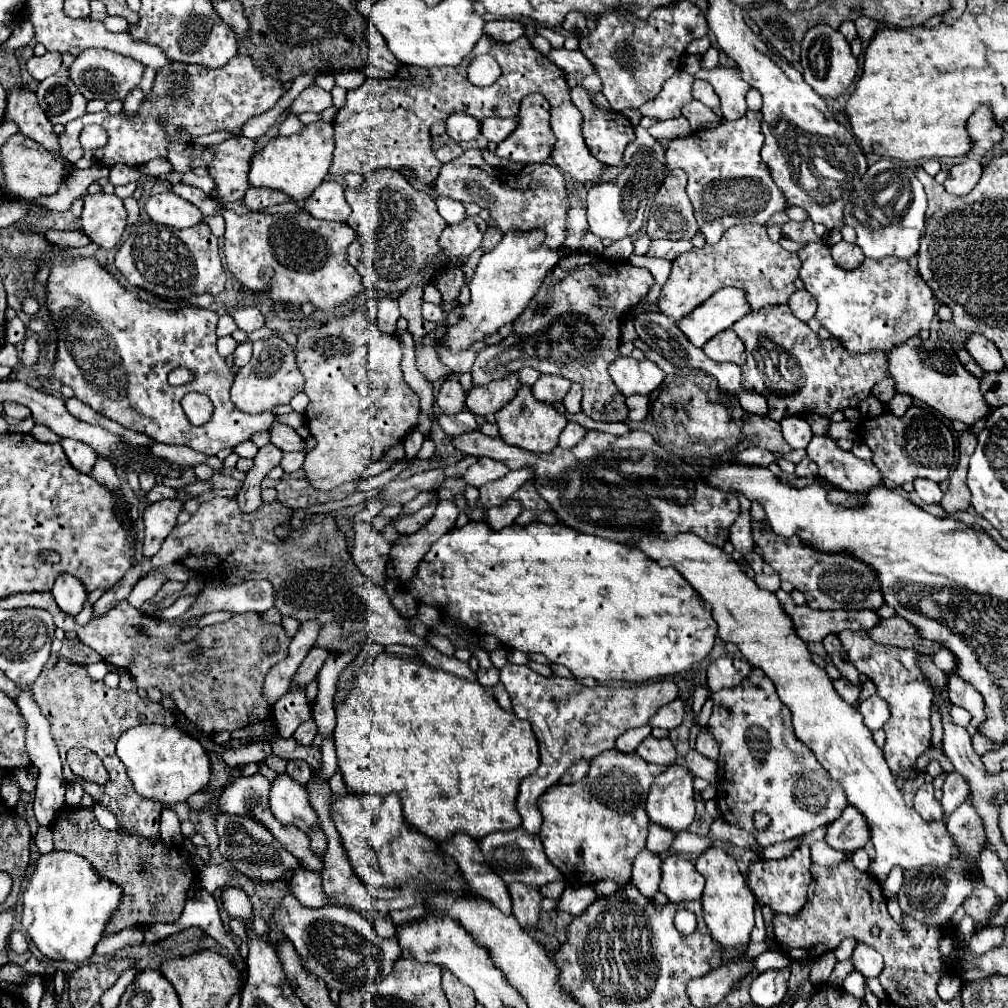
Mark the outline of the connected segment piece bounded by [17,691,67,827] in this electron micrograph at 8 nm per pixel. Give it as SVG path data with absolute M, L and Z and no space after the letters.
M23 691L17 697L17 707L21 709L25 721L27 721L27 751L29 757L33 761L33 765L39 769L39 777L37 777L37 787L35 787L35 801L33 801L33 811L35 817L39 821L41 827L51 827L57 819L57 813L63 809L65 805L65 779L63 779L63 767L61 767L61 757L59 757L59 749L57 743L51 737L51 729L49 729L49 721L41 715L37 703L33 701L33 697Z

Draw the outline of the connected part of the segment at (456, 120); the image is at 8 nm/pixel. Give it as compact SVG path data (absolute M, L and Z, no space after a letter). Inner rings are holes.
M453 113L447 119L447 135L457 143L477 139L481 135L481 121L467 113Z

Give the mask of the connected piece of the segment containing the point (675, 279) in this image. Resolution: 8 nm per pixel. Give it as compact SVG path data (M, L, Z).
M737 225L727 229L717 245L691 249L687 253L681 253L673 261L671 275L661 289L657 307L669 319L681 321L685 315L689 315L695 307L699 307L725 285L741 287L747 293L751 309L783 305L795 291L799 267L799 257L791 251L785 251L779 243L773 243L767 237L763 225Z

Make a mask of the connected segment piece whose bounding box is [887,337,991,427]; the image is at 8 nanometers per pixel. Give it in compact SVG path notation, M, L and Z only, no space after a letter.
M921 337L909 339L901 347L895 347L889 355L889 375L897 381L897 393L907 393L913 399L923 401L931 409L939 411L949 421L961 421L967 427L985 419L991 409L981 393L981 379L971 375L955 355L953 345L947 339L923 341Z

